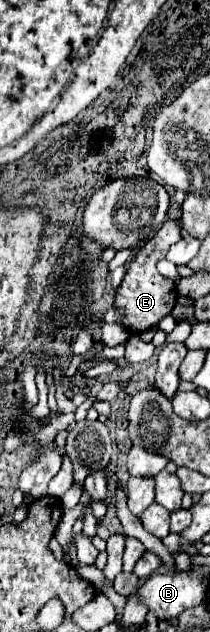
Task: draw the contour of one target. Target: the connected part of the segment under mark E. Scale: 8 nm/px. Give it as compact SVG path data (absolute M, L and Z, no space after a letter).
M167 221L155 235L153 239L149 239L141 249L139 253L131 259L129 267L127 267L127 275L123 279L123 283L119 285L117 293L115 293L115 309L121 309L123 311L123 317L121 317L121 325L129 331L129 333L143 333L151 327L155 327L165 315L171 313L171 309L175 307L177 303L177 289L175 289L175 283L167 277L163 277L159 271L157 271L157 261L163 259L167 255L167 249L171 243L179 241L181 239L181 227L177 225L177 221Z

